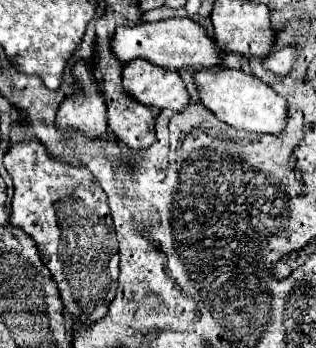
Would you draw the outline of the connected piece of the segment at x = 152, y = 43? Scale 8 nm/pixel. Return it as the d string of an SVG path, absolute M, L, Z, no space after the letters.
M165 18L159 22L141 22L137 26L119 26L115 30L113 42L111 42L111 50L115 52L115 56L121 62L129 62L133 58L143 58L143 60L151 60L157 66L163 66L167 70L207 70L207 68L215 68L223 64L221 58L221 50L219 46L213 42L213 36L207 34L207 30L191 20L191 18Z

